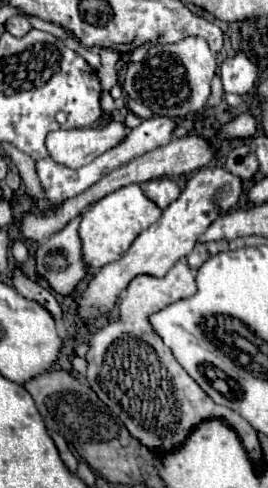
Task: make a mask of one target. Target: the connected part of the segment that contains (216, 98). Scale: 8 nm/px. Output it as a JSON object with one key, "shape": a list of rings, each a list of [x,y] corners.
{"shape":[[[216,75],[216,77],[212,79],[212,95],[210,95],[210,99],[208,99],[208,107],[218,107],[218,105],[222,103],[222,99],[224,99],[224,91],[222,91],[220,77]]]}

